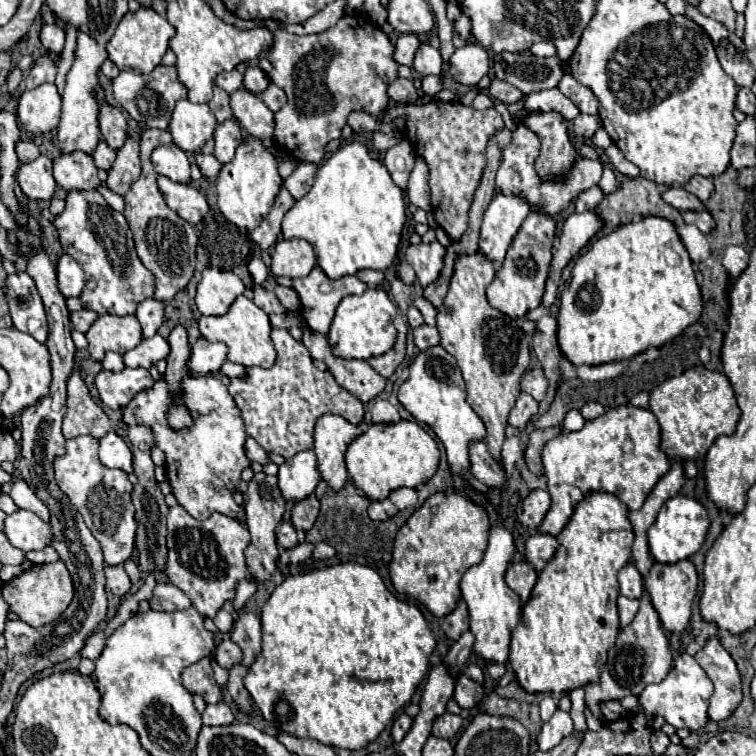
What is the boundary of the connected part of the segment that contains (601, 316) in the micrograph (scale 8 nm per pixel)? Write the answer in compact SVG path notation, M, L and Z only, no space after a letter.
M648 215L642 217L638 221L620 225L618 229L614 229L612 233L596 239L590 249L578 257L578 261L574 263L572 269L572 279L570 285L562 291L560 295L560 313L558 313L558 343L560 343L560 351L574 363L574 365L600 365L600 363L612 363L612 361L622 361L622 359L630 359L632 355L638 355L650 347L662 347L666 341L670 341L672 337L680 335L688 325L696 323L698 317L702 313L702 297L700 297L700 287L696 283L696 275L694 275L694 267L692 261L688 257L688 251L684 247L684 243L680 241L680 235L676 233L676 227L672 221L664 219L664 217L656 217L656 215Z

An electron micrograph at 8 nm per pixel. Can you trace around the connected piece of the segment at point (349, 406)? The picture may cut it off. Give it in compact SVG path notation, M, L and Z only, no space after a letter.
M274 327L270 337L278 353L276 363L268 369L246 367L246 375L230 379L228 385L228 391L242 413L246 433L252 439L256 439L266 451L290 459L304 449L312 449L314 423L326 413L340 415L352 425L362 423L362 403L354 395L344 395L344 389L332 379L332 375L328 375L328 371L316 369L308 349L292 339L288 329Z

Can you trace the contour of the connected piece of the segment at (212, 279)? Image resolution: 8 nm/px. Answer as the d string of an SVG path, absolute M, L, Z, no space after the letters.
M204 269L196 287L196 307L202 315L224 315L242 293L244 283L232 271Z

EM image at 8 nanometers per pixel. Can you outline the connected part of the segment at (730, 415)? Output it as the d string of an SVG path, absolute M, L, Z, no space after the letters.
M704 365L686 369L678 377L660 383L650 395L650 411L656 415L662 429L662 449L670 459L700 459L718 435L730 435L740 419L732 385L724 373L710 371Z

